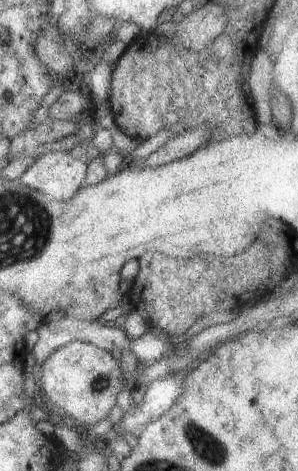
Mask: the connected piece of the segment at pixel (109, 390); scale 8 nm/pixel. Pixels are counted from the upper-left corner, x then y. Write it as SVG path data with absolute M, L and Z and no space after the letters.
M73 340L54 352L47 354L45 361L40 367L41 389L38 391L40 400L44 406L54 408L58 412L64 412L67 418L81 428L88 430L93 423L107 418L111 408L116 405L115 397L128 384L120 370L118 359L114 359L107 349L103 349L89 342Z

